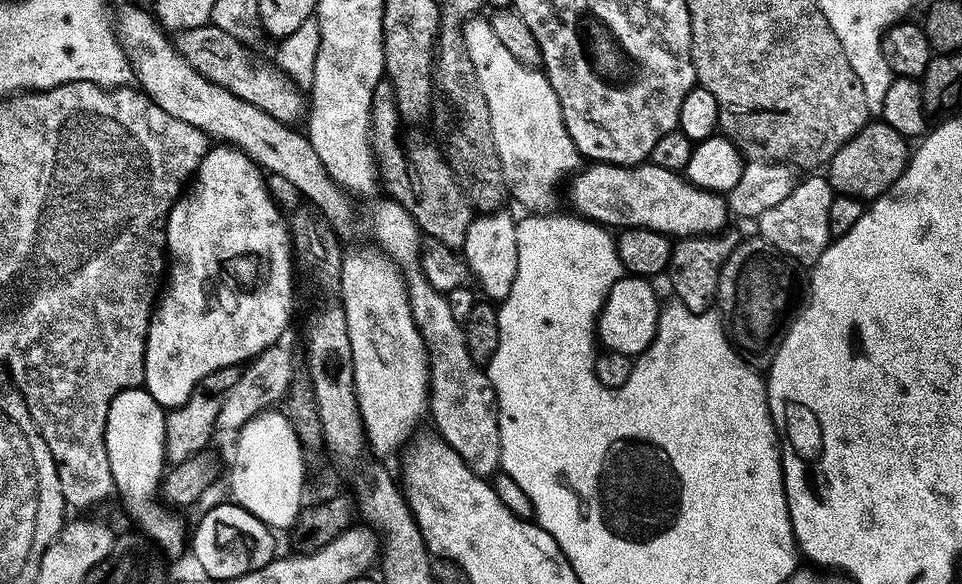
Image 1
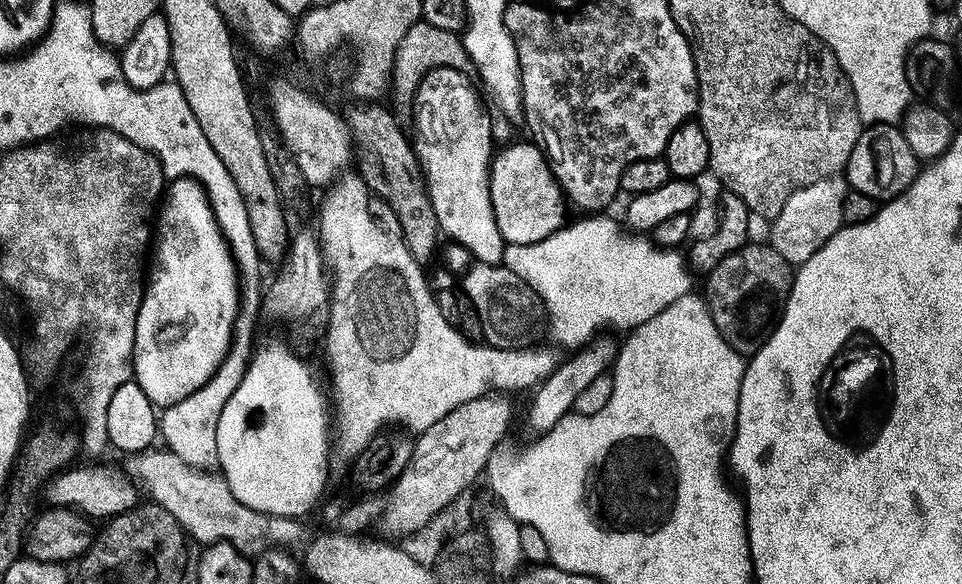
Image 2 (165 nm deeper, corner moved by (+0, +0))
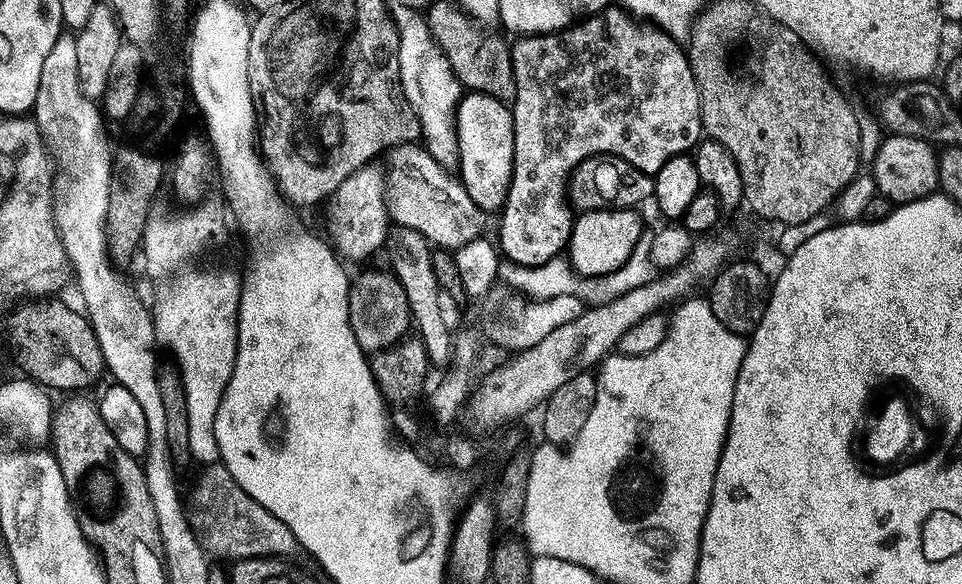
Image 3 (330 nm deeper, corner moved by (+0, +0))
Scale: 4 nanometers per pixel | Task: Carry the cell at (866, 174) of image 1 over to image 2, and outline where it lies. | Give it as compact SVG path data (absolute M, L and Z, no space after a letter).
M872 124L861 131L858 142L854 142L854 150L850 150L846 179L851 191L886 202L907 190L921 167L921 161L916 159L896 124Z

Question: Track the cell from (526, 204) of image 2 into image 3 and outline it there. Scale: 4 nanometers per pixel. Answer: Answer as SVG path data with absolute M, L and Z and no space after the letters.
M472 90L456 107L456 137L460 155L458 179L464 185L466 194L470 194L470 198L474 198L476 205L486 214L499 213L512 181L514 130L511 107L498 98Z

